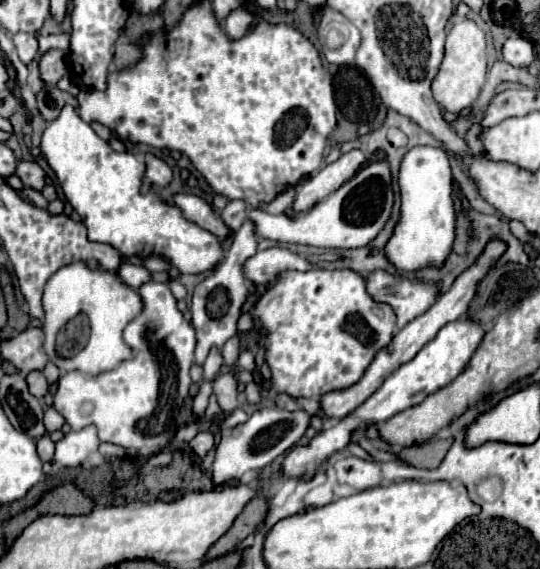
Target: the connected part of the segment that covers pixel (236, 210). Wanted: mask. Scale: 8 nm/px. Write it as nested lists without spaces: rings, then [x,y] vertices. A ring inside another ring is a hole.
[[[229,201],[227,207],[221,211],[221,219],[223,219],[223,223],[229,227],[229,237],[221,241],[223,251],[229,249],[229,245],[231,245],[231,241],[233,241],[233,235],[237,233],[237,229],[239,229],[239,227],[243,225],[243,221],[247,219],[245,213],[247,213],[245,201]]]

